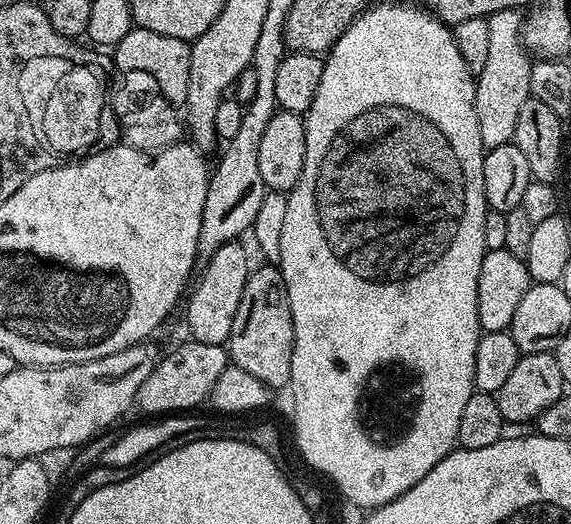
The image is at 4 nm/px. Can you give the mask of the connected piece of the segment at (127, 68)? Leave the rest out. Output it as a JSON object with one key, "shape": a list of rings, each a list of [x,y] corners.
{"shape":[[[134,26],[112,49],[113,64],[121,75],[122,86],[134,96],[137,104],[160,98],[181,106],[187,98],[189,49],[190,45],[179,38],[167,38],[167,34],[155,34],[155,30]]]}

